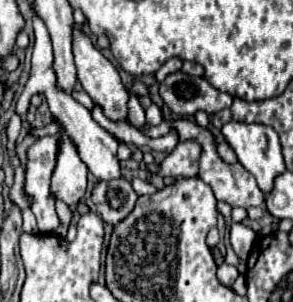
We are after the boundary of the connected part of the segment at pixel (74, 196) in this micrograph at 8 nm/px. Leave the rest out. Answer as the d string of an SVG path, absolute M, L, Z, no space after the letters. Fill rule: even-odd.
M60 128L60 154L52 176L54 196L66 204L78 204L87 189L88 172L87 166L78 158L76 146Z

